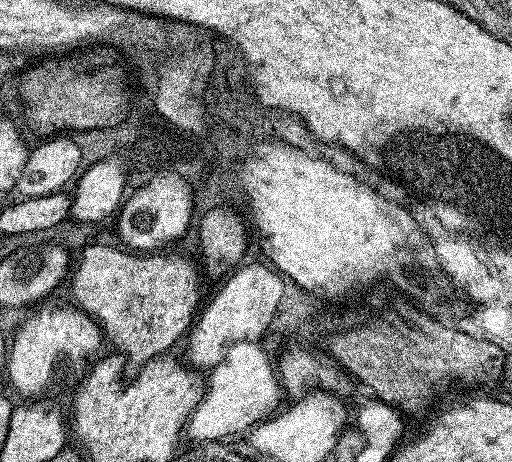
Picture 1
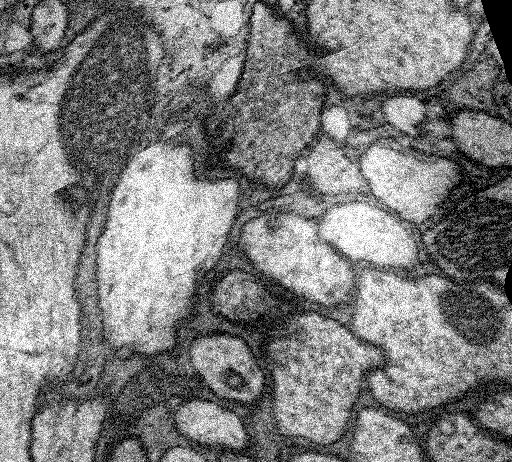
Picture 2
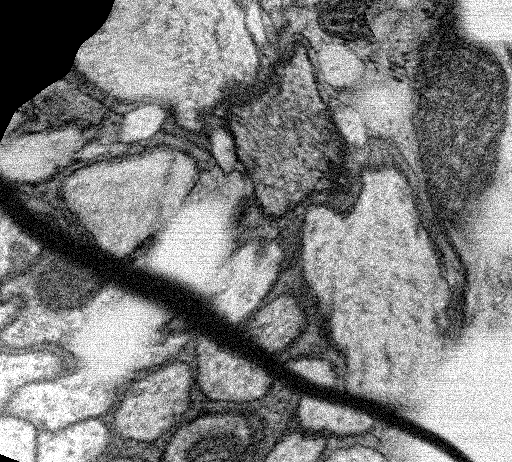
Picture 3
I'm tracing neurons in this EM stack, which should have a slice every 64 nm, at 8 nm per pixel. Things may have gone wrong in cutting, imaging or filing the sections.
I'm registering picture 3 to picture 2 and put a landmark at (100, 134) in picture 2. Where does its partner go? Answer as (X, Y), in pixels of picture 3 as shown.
(453, 131)

